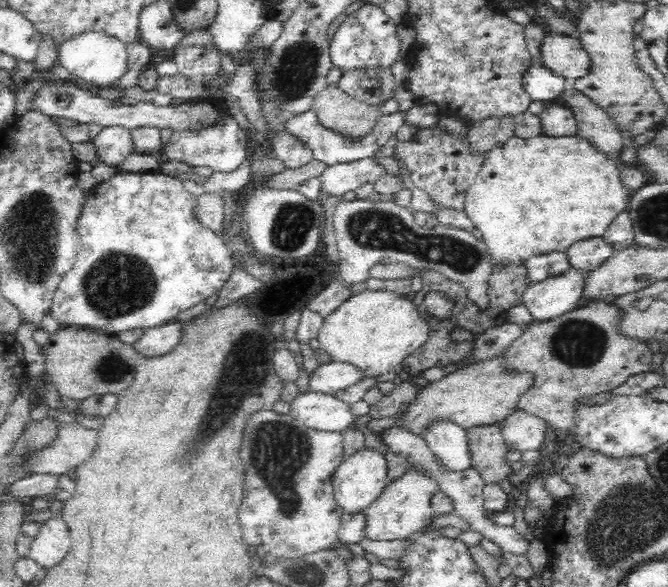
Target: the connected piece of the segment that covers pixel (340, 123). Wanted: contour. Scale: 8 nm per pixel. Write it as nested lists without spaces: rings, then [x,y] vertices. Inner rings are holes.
[[[332,84],[316,96],[312,112],[318,116],[320,126],[344,134],[348,138],[366,138],[382,120],[380,106],[370,106],[340,90]]]

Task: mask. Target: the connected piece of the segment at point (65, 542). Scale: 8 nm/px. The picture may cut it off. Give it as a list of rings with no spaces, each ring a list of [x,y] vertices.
[[[52,516],[48,522],[40,526],[40,532],[32,540],[32,560],[40,568],[54,568],[60,560],[64,560],[66,552],[70,550],[70,532],[62,518]]]

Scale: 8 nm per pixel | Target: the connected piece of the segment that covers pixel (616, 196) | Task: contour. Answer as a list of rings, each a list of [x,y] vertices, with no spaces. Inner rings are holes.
[[[510,136],[492,148],[480,166],[474,184],[464,198],[464,212],[472,226],[482,234],[482,242],[488,248],[494,266],[522,266],[526,258],[536,254],[566,252],[568,246],[580,240],[602,238],[606,226],[626,210],[630,194],[620,180],[620,168],[604,154],[598,154],[584,138],[578,136],[536,136],[518,138]]]

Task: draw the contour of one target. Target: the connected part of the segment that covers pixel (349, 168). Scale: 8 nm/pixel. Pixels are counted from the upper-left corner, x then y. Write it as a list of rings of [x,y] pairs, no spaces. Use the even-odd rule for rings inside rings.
[[[362,158],[362,160],[350,162],[350,164],[328,166],[324,170],[324,174],[320,176],[322,186],[320,186],[320,196],[316,200],[320,202],[324,196],[344,198],[344,194],[356,192],[366,182],[376,184],[378,176],[384,172],[386,170],[380,164],[376,164],[372,158]]]

